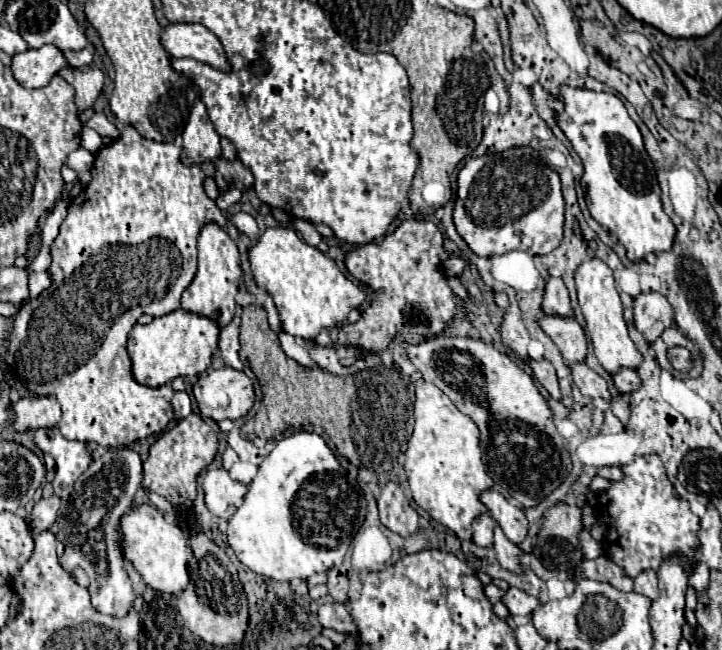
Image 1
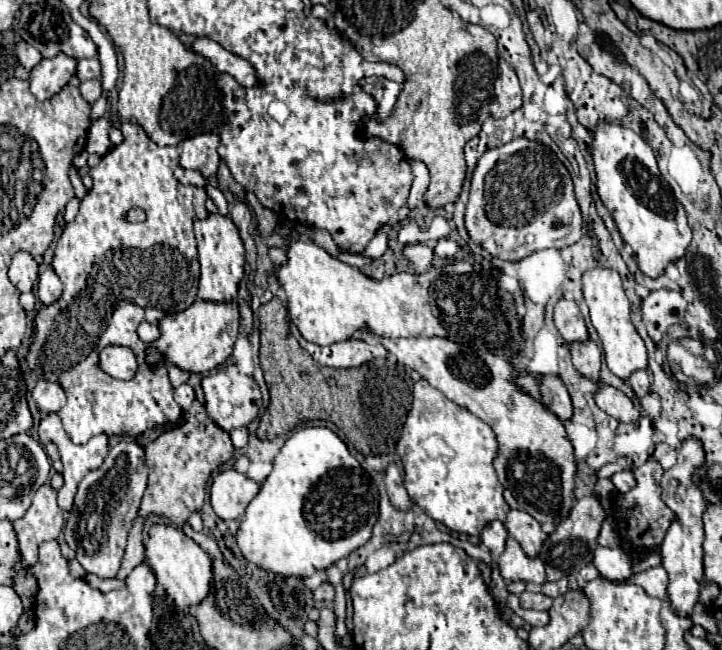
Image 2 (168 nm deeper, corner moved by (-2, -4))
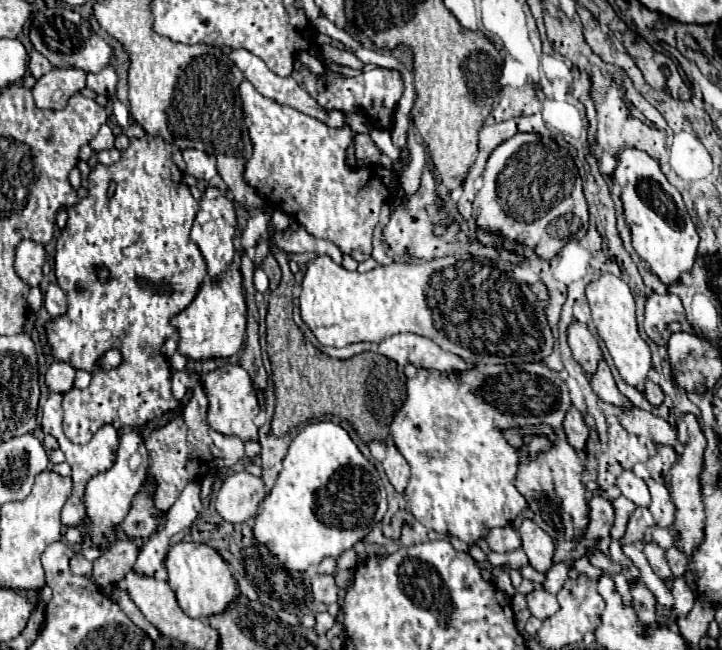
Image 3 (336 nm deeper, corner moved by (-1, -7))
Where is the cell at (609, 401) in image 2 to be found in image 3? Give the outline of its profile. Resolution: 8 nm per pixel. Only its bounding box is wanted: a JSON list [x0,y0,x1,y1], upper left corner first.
[618,407,680,447]

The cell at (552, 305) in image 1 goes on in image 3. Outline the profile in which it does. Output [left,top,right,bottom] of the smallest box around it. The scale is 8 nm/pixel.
[568,323,602,375]

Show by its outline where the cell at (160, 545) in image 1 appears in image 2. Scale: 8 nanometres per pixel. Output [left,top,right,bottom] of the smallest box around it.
[143,524,211,608]

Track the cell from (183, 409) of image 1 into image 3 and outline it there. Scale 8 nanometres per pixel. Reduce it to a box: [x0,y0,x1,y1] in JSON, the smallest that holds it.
[172,371,190,401]

